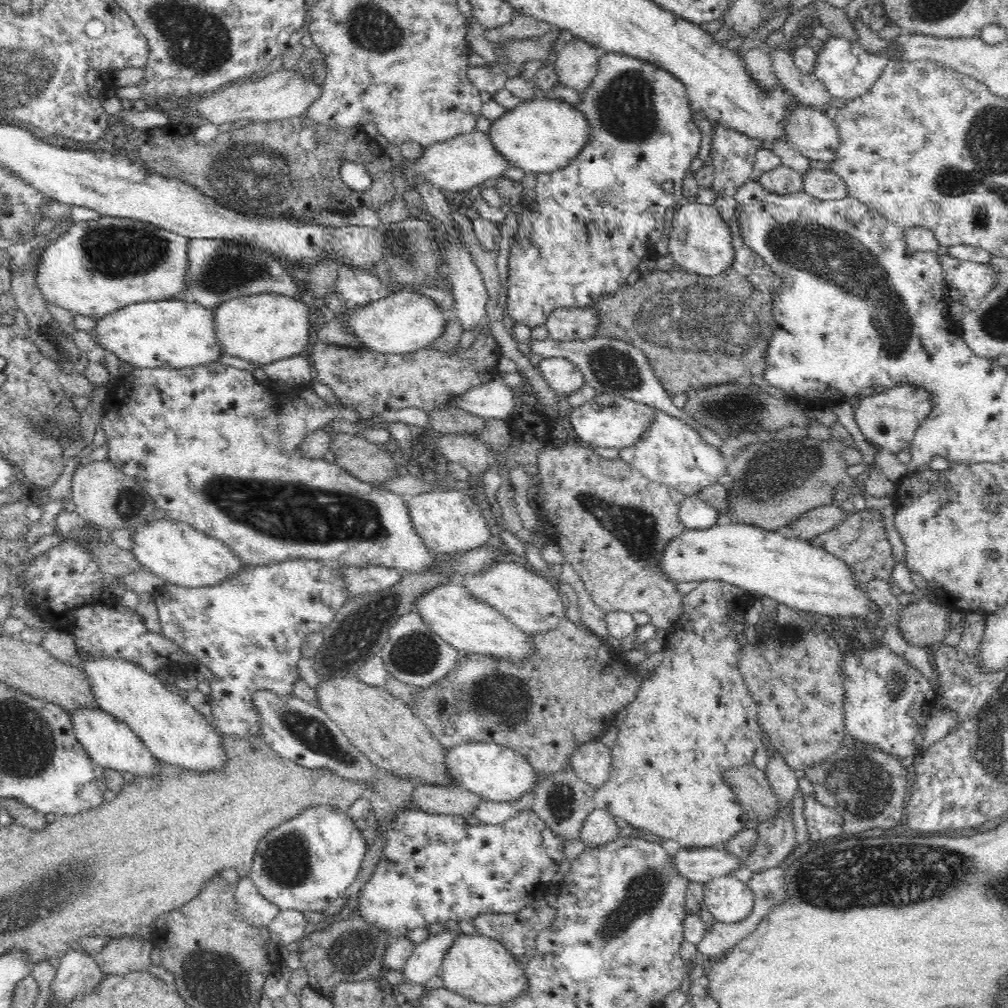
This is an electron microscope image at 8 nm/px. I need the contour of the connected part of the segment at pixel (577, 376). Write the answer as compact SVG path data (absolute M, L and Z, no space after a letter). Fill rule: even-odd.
M544 357L536 368L542 372L543 378L559 395L570 396L586 383L581 370L562 357Z

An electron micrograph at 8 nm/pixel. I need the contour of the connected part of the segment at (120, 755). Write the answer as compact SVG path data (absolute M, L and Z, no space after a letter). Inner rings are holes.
M100 707L77 708L69 712L76 738L94 763L116 770L120 773L130 772L134 775L157 777L160 762L150 753L142 739L132 732L124 722L108 714Z

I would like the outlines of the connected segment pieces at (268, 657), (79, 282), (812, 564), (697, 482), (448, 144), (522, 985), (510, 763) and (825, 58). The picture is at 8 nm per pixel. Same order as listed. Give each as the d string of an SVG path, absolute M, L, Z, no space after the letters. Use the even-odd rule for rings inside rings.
M300 558L269 565L240 569L218 585L185 587L166 582L152 592L158 608L164 637L204 664L212 673L210 680L213 724L221 733L235 737L260 737L260 716L252 699L260 690L270 690L280 698L294 695L302 644L309 634L320 632L334 620L348 600L347 586L335 565Z
M100 216L97 220L77 221L55 242L41 252L36 276L36 286L46 302L93 318L102 318L123 306L146 301L161 301L178 298L185 291L189 238L170 230L158 228L148 222L131 218Z
M724 521L705 529L684 529L677 537L665 546L659 569L672 582L694 582L704 580L720 580L733 584L760 598L768 596L772 600L786 604L796 611L804 613L838 616L865 620L876 615L877 606L868 595L860 595L864 586L856 584L849 566L827 550L814 546L804 539L782 537L778 531L764 530L752 524L732 523Z
M660 409L655 411L656 418L643 432L642 439L620 450L619 458L642 472L646 478L667 484L686 496L696 494L716 483L720 476L727 475L725 456L718 447L706 443L700 433L688 426L683 419L669 416Z
M478 130L424 147L422 158L416 162L407 164L406 160L402 160L402 173L408 180L416 182L417 179L422 179L434 187L452 191L470 190L481 186L488 179L501 178L510 167L508 160L492 145L488 134Z
M460 935L444 955L438 976L443 980L443 987L462 995L470 1001L488 1005L500 1005L506 1001L512 1001L519 997L527 989L528 979L525 969L516 962L507 948L493 938L476 935Z
M465 742L448 747L446 766L458 787L494 802L510 802L538 786L538 774L524 756L495 743Z
M828 37L823 42L823 47L815 53L817 57L813 68L814 76L825 84L832 96L847 100L867 93L874 86L889 61L884 51L880 54L868 53L857 40L853 41L844 37Z

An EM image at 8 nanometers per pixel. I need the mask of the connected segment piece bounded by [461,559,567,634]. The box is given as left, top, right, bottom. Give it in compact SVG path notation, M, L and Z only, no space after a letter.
M506 559L496 562L481 573L466 575L461 583L476 598L498 610L508 618L512 625L524 633L544 633L556 629L566 618L565 597L558 587L546 575L537 574L518 563L509 563Z

